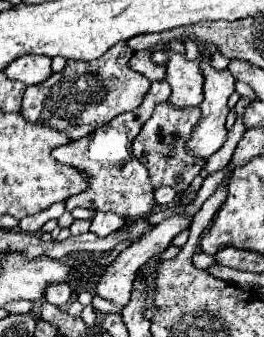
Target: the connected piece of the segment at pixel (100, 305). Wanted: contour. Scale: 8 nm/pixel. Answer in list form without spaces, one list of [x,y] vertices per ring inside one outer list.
[[[96,295],[93,298],[92,301],[92,306],[104,313],[121,313],[122,311],[122,307],[121,306],[117,306],[115,304],[113,304],[112,302],[109,302],[103,298],[101,298],[100,296]]]

